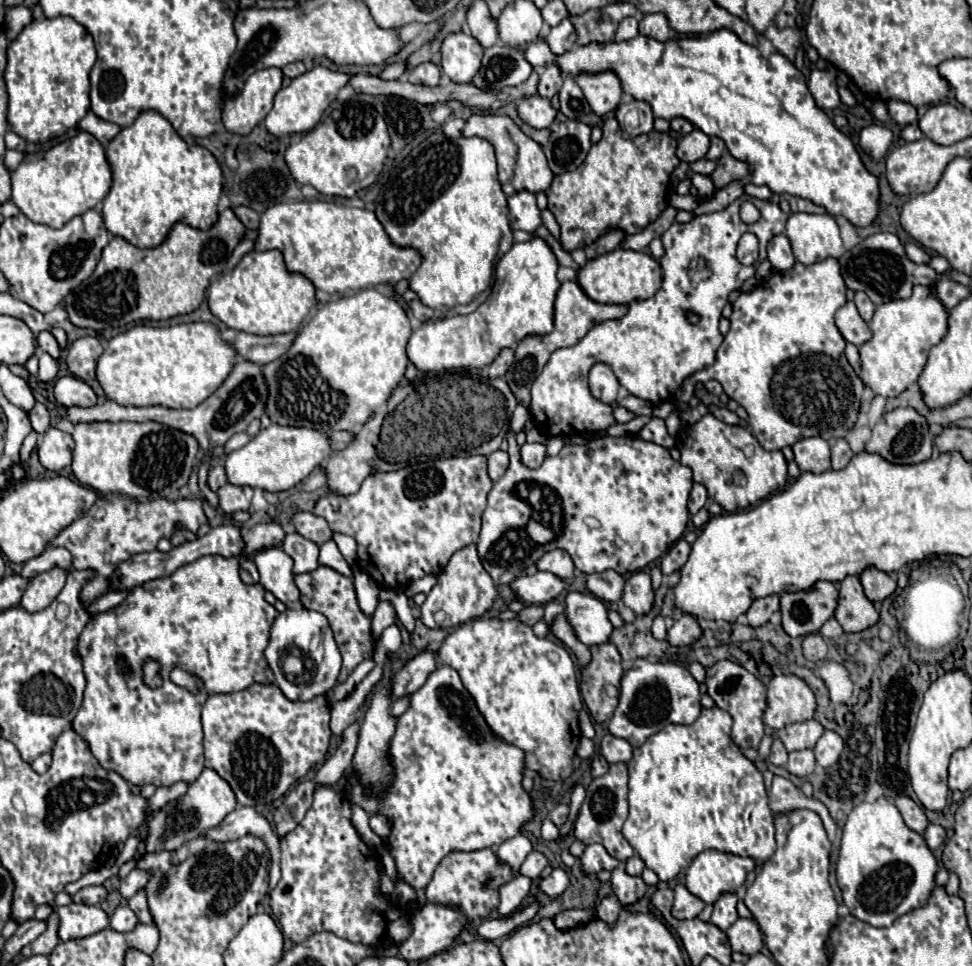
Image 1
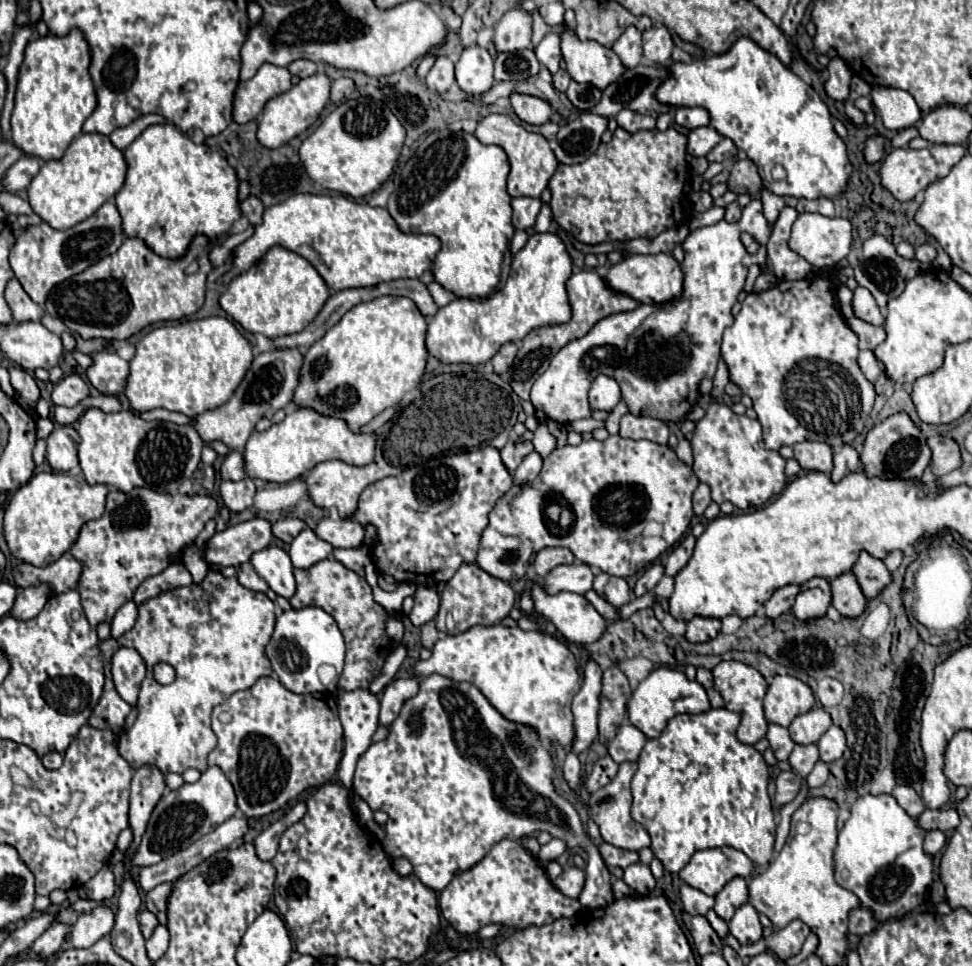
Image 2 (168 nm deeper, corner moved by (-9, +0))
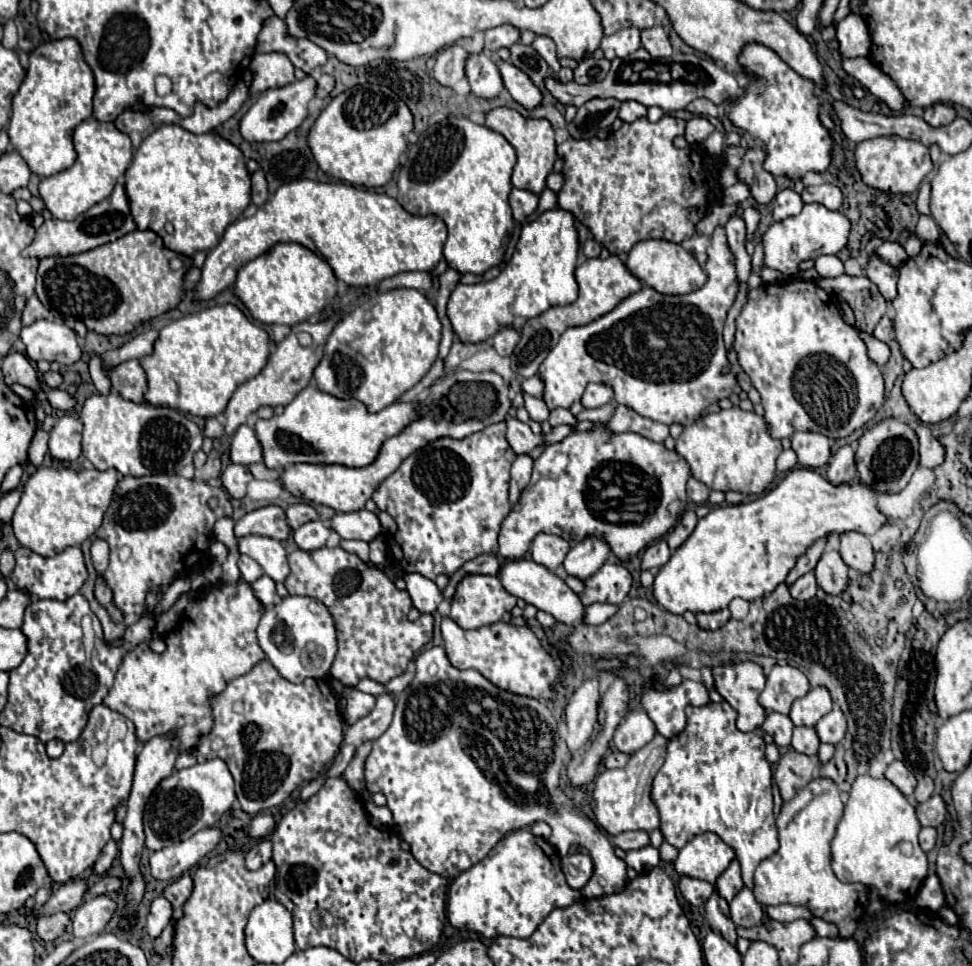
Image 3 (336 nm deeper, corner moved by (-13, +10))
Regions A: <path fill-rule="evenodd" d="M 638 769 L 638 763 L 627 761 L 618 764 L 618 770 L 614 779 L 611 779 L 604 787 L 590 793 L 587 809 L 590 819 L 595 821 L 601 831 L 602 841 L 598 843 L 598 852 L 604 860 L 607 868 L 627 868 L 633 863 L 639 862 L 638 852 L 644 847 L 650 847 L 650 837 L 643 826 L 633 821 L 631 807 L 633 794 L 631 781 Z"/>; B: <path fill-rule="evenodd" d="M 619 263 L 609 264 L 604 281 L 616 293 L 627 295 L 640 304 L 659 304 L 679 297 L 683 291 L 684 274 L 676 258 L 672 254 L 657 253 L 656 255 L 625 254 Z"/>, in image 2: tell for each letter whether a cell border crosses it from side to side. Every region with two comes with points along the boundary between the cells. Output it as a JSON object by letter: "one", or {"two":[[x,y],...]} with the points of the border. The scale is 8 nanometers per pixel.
{"A":{"two":[[601,841],[619,847],[637,852]]},"B":"one"}

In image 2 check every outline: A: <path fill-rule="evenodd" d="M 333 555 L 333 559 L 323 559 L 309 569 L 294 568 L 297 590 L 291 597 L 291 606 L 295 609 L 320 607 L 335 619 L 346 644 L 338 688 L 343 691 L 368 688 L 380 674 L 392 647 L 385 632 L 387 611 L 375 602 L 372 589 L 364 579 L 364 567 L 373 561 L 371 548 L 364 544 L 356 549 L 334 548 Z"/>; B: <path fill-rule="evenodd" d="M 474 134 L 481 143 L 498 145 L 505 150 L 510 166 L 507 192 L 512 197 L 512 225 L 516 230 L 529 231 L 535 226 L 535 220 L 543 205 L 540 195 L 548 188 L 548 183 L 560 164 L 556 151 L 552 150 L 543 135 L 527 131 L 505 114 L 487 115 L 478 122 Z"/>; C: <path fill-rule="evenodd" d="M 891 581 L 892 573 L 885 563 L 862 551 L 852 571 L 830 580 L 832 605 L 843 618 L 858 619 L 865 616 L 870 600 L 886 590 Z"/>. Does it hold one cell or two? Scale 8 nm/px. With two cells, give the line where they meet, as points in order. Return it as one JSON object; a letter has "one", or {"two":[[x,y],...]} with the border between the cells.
{"A":{"two":[[333,558],[348,567],[363,576]]},"B":{"two":[[512,198],[524,195],[539,198]]},"C":{"two":[[852,571],[861,592],[869,600]]}}

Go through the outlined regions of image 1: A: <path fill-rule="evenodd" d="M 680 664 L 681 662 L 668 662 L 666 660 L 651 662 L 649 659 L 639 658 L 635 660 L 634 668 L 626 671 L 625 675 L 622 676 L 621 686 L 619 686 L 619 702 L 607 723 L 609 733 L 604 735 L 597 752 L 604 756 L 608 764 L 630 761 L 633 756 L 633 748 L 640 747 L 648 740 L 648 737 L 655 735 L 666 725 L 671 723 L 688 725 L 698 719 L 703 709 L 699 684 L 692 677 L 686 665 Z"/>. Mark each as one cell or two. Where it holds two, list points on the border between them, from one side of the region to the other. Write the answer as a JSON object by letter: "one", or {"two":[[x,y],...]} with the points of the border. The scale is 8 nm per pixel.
{"A":{"two":[[609,733],[625,738],[633,747]]}}

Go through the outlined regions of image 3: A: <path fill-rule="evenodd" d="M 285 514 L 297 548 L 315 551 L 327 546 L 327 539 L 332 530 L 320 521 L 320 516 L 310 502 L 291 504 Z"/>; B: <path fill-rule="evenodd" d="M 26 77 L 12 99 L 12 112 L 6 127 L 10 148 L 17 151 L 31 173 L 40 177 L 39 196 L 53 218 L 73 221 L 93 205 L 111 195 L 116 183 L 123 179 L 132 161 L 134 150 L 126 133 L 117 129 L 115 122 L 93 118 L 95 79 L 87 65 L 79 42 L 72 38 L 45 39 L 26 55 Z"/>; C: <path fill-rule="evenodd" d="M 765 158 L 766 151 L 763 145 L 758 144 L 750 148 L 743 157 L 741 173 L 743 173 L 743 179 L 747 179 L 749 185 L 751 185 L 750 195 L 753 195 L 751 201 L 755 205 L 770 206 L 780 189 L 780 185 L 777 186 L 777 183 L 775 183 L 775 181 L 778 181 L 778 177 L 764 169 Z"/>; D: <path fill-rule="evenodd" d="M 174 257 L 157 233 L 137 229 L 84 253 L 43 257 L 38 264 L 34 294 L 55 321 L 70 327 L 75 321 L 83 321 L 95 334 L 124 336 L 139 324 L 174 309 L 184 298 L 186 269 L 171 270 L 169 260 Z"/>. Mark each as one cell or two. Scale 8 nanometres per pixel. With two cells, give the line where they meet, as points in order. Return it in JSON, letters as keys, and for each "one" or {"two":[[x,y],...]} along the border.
{"A":{"two":[[319,520],[304,522],[292,530]]},"B":{"two":[[92,117],[83,120],[73,130],[71,137],[76,157],[72,164],[41,178]]},"C":"one","D":"one"}

